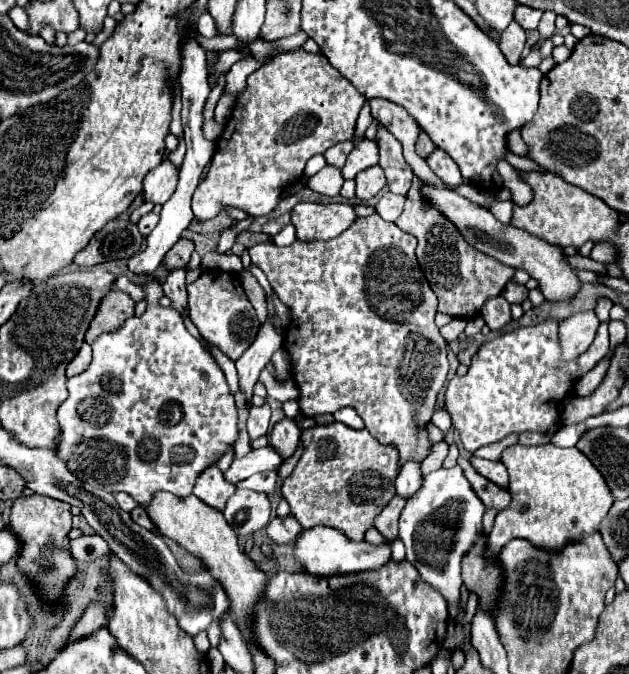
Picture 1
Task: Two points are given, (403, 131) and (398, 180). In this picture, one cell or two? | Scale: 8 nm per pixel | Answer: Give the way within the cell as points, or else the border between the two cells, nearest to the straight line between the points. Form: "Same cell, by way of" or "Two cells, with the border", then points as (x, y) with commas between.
Two cells, with the border (379, 124), (387, 127), (387, 130), (401, 144), (404, 159), (412, 168), (415, 178)

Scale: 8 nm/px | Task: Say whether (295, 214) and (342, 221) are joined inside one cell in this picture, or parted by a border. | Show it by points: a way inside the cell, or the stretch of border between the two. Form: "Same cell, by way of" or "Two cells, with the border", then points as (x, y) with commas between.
Same cell, by way of (317, 222)

